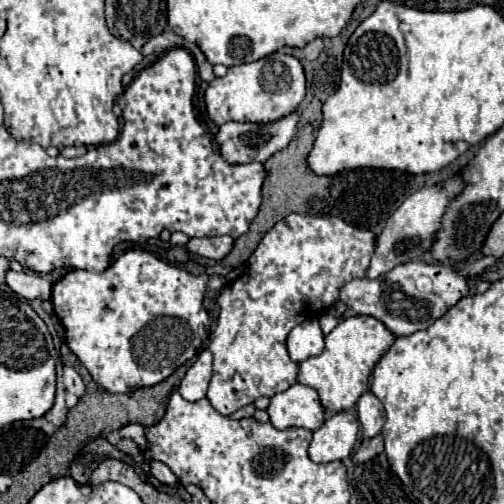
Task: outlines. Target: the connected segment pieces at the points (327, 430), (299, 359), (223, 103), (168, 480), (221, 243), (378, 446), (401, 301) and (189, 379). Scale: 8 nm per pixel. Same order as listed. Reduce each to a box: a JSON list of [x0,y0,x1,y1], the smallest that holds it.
[[309,413,359,463],[287,319,323,363],[205,53,305,125],[149,461,177,487],[185,235,233,261],[352,434,384,465],[341,257,491,335],[179,349,213,401]]

